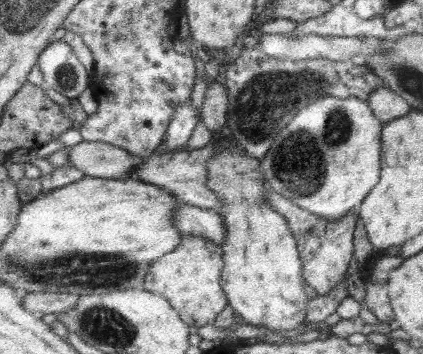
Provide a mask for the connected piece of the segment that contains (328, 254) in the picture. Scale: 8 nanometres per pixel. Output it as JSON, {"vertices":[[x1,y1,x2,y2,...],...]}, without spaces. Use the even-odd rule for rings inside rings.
{"vertices":[[266,190,265,200,283,216,284,221,290,227,292,237,298,250,299,259,301,260,302,279,308,284,318,296,323,296,330,289,336,287,345,274,347,264,352,256,352,231,357,216,354,214,355,209,346,212,342,217,334,221,326,221,297,205,294,205,288,198,280,196,280,193,274,193]]}

